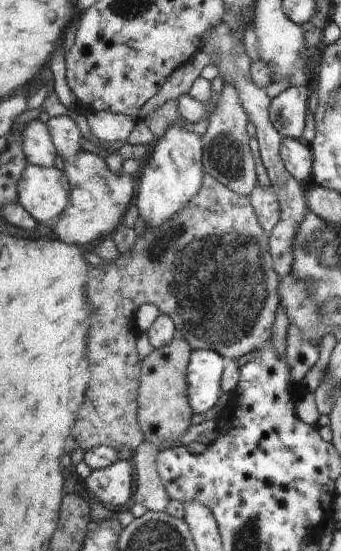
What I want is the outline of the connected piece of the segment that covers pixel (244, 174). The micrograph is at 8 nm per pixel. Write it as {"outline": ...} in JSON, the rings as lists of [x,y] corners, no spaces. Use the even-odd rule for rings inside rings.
{"outline":[[[224,81],[213,113],[210,115],[209,125],[204,133],[204,166],[205,173],[225,184],[225,187],[237,192],[237,195],[248,196],[258,185],[255,174],[255,162],[249,149],[249,135],[247,135],[248,117],[241,105],[237,89]]]}

